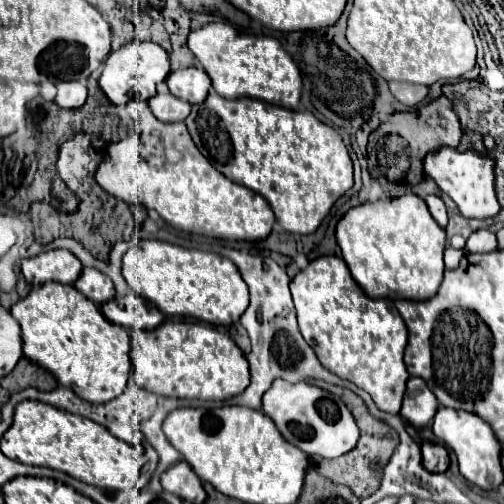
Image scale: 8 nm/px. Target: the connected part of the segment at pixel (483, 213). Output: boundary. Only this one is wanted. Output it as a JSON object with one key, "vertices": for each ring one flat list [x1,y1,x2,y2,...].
{"vertices":[[444,145,426,155,424,169,426,169,426,175,432,177,436,185,458,205,464,217,478,217,478,219,494,217,502,209,494,191,496,185,494,185,494,173,492,173,492,157,488,157,486,153,478,153,472,149,458,151,454,147]]}

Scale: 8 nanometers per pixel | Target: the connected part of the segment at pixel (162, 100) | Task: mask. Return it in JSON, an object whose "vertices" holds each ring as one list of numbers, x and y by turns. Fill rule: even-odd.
{"vertices":[[158,93,148,99,148,105,150,105,150,111,154,113,154,117,164,123,184,121,190,113,190,103,174,97,172,93]]}

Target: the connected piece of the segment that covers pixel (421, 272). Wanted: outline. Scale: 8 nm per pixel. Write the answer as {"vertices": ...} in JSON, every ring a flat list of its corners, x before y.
{"vertices":[[408,193,396,199,382,197,374,203,362,203,354,209,350,209,336,225,336,241,342,249,344,261,354,277,354,281,364,289,364,293,372,299,412,299,412,301,424,301,428,297,436,295,436,289,440,287,442,273,444,273,444,249,446,249,446,231,436,225,432,219,426,203,422,197]]}

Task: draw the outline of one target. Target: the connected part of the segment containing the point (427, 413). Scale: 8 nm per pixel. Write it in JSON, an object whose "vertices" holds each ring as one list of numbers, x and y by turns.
{"vertices":[[410,377,406,383,406,395,400,415,410,425,420,429,434,417,436,409,438,409,438,401,434,393,428,389,428,385,424,385,424,381,418,377]]}

